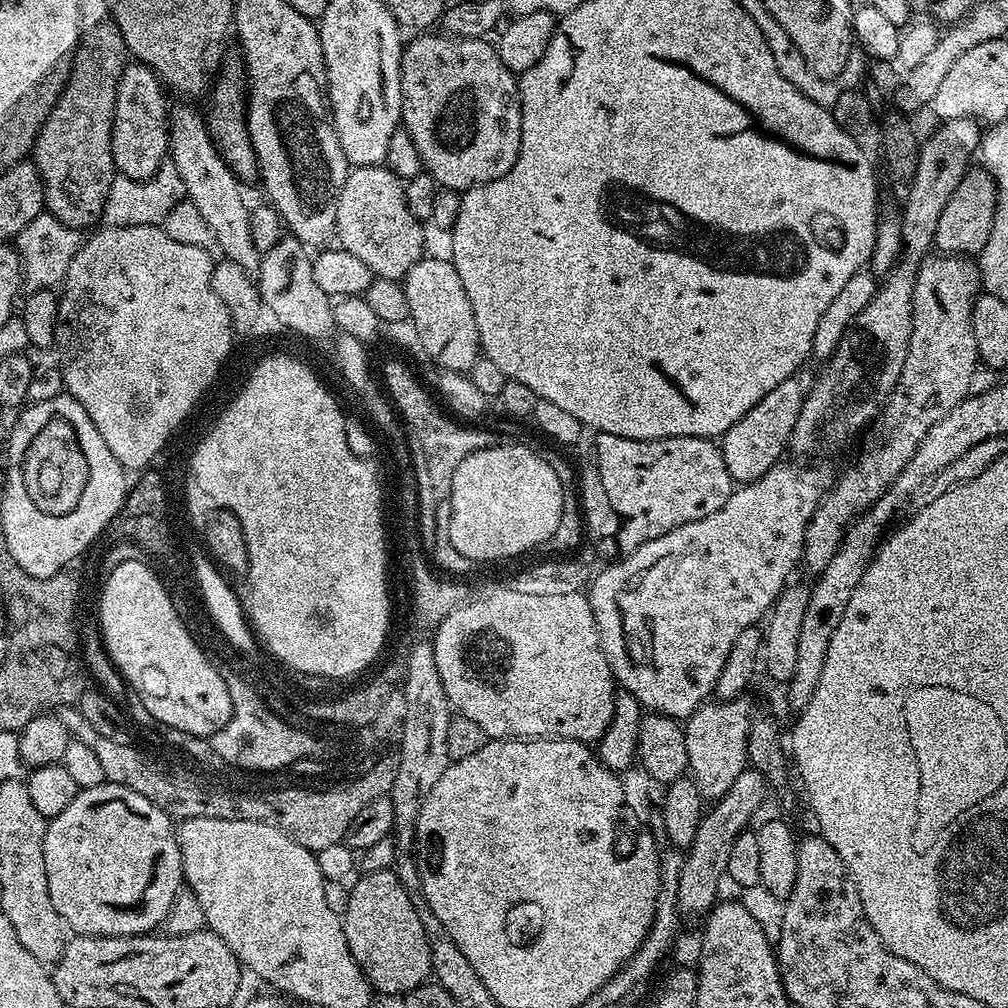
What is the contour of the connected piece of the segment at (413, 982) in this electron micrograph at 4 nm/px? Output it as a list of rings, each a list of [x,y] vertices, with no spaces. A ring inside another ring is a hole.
[[[395,871],[365,872],[359,878],[361,880],[356,885],[351,885],[348,909],[342,917],[348,949],[377,993],[385,992],[388,996],[403,997],[425,983],[432,971],[432,959],[422,922],[418,922],[418,914],[414,906],[410,906],[410,898],[406,898],[406,890],[402,890],[402,882],[396,877]]]

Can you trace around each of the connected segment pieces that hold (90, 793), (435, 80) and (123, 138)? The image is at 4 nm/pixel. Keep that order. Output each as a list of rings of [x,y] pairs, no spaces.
[[[107,782],[79,789],[74,802],[70,802],[62,814],[47,821],[44,857],[50,902],[54,902],[54,910],[58,910],[65,925],[82,936],[147,936],[155,933],[168,919],[184,884],[180,837],[173,817],[158,810],[150,798],[134,794],[127,786]]]
[[[420,34],[417,40],[412,40],[403,45],[400,54],[400,77],[402,78],[402,110],[400,119],[402,126],[414,138],[414,147],[420,155],[423,171],[436,179],[437,185],[442,188],[453,188],[461,194],[470,188],[476,188],[479,184],[494,182],[502,178],[514,166],[514,162],[520,153],[520,139],[522,138],[522,114],[520,113],[520,86],[517,77],[502,62],[499,51],[487,44],[488,40],[474,37],[458,37],[456,35],[439,34],[440,36],[428,36],[432,34]]]
[[[139,62],[125,63],[118,78],[112,119],[112,157],[121,177],[145,181],[166,163],[168,156],[168,114],[166,89],[156,73]]]

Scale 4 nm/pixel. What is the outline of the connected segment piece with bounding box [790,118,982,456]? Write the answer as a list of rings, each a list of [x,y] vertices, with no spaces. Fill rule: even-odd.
[[[954,118],[943,121],[929,134],[928,140],[921,143],[916,176],[907,185],[908,197],[904,200],[904,209],[898,212],[901,224],[900,253],[892,268],[885,272],[879,281],[872,301],[864,307],[862,314],[852,319],[852,325],[842,334],[834,354],[823,361],[824,369],[817,374],[812,388],[810,384],[807,389],[802,410],[798,414],[798,422],[794,422],[790,441],[791,451],[796,451],[800,456],[828,456],[831,452],[838,451],[855,432],[863,433],[880,413],[884,401],[894,390],[902,374],[902,362],[906,362],[906,350],[912,329],[912,295],[920,264],[935,245],[938,218],[942,218],[942,210],[946,210],[946,202],[950,202],[950,194],[958,190],[958,182],[962,182],[962,178],[973,163],[981,139],[982,128],[977,121]]]

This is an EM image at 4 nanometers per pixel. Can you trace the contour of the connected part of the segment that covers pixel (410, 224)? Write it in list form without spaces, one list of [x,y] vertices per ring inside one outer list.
[[[384,164],[362,166],[349,171],[342,186],[342,194],[338,198],[335,243],[356,255],[364,265],[370,266],[373,277],[382,280],[403,281],[404,275],[425,255],[425,225],[418,218],[414,218],[414,214],[410,214],[410,206],[406,206],[404,185],[405,181],[395,176]]]

